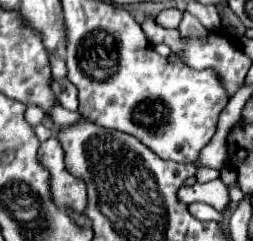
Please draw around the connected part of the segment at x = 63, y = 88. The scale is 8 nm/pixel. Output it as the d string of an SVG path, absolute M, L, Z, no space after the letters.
M68 80L52 82L52 90L66 110L76 110L78 108L78 98L76 98L76 90L74 90L72 82L68 82Z

